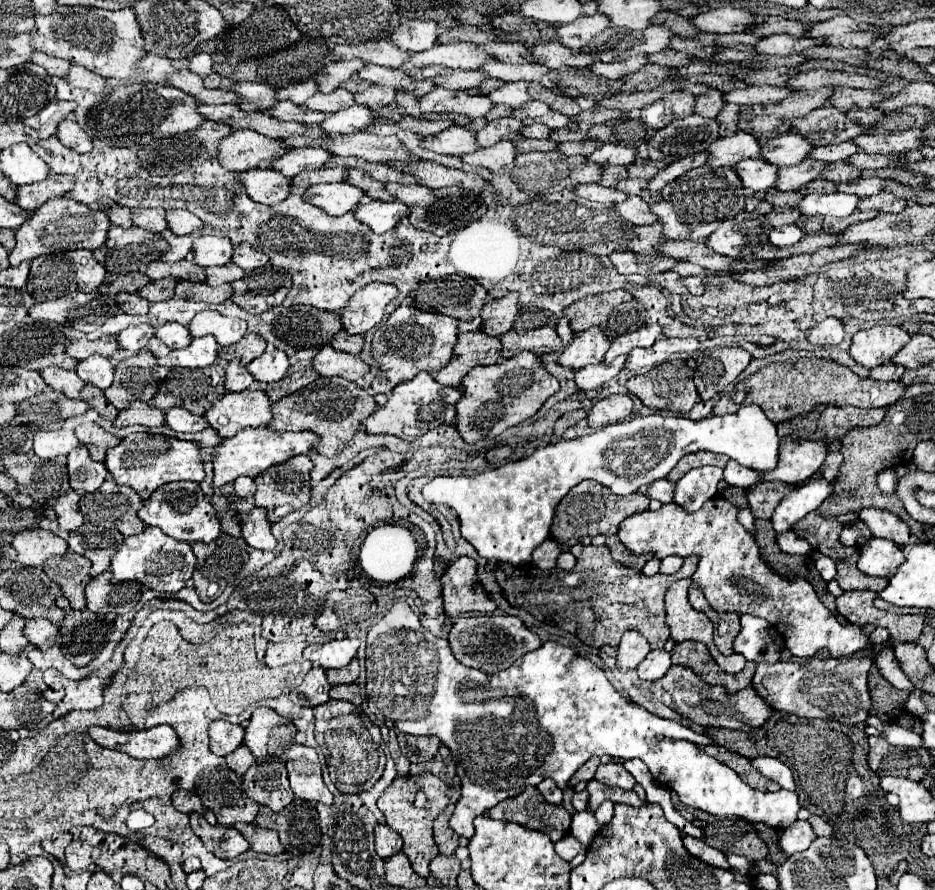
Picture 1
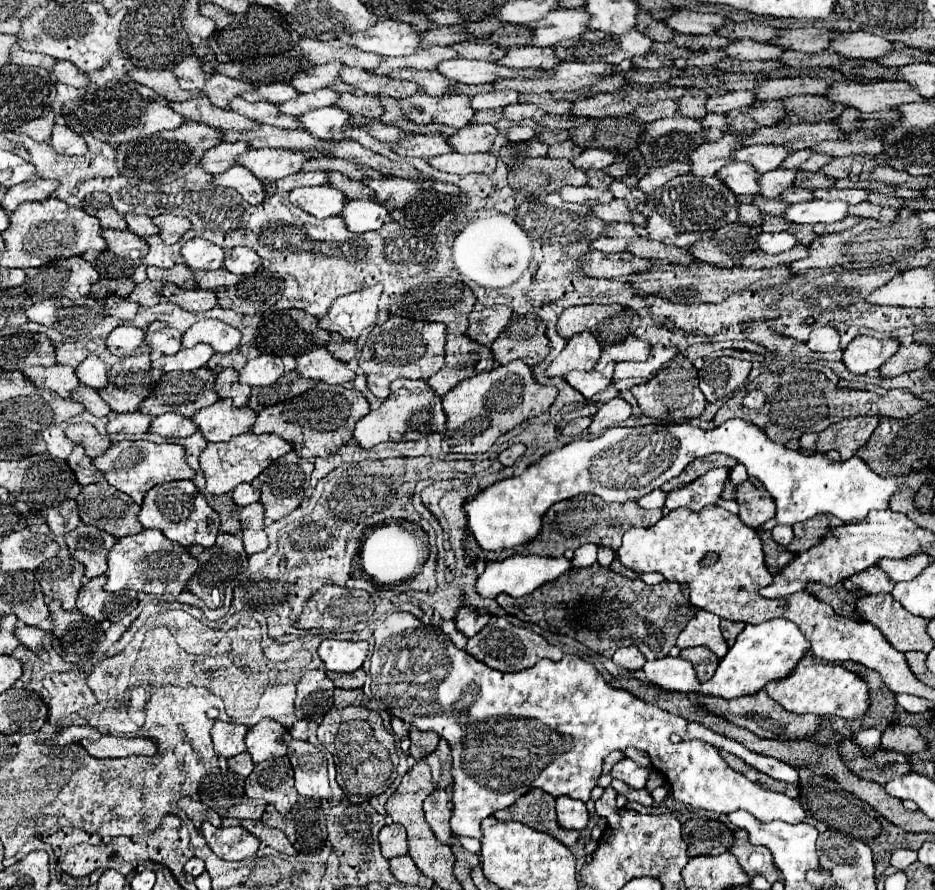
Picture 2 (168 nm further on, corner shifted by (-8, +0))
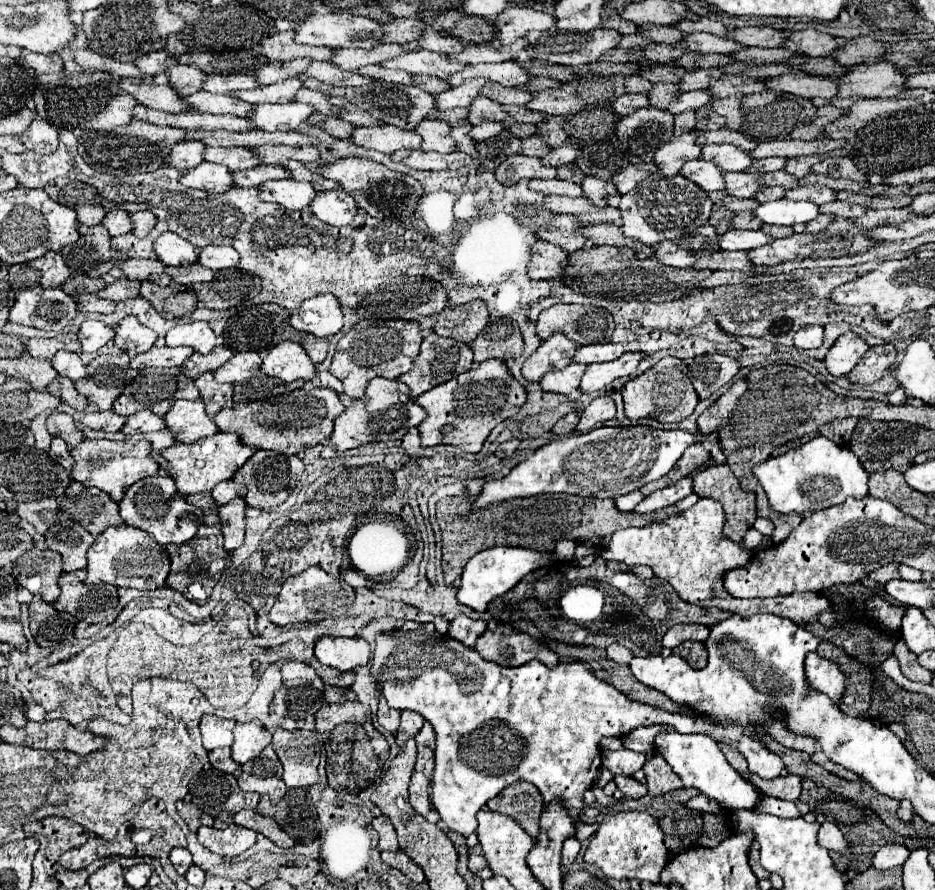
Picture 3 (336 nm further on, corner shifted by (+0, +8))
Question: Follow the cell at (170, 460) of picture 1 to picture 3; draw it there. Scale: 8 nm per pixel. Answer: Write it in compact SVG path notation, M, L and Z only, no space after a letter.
M83 440L75 450L71 450L71 456L75 458L75 468L71 470L71 476L77 482L83 482L87 486L95 486L103 492L107 492L115 502L121 502L125 492L131 484L137 480L143 480L147 476L155 476L159 472L159 464L151 456L151 442L147 440Z

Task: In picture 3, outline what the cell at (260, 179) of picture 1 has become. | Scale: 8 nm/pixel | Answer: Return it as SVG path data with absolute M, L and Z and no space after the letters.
M201 162L197 168L187 170L181 176L181 184L207 192L227 192L235 186L231 170L225 164L215 162Z

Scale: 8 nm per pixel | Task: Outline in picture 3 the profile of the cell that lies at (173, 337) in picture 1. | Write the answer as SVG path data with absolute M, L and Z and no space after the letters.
M127 316L115 326L115 346L125 352L147 352L157 342L157 332L143 326L137 316Z

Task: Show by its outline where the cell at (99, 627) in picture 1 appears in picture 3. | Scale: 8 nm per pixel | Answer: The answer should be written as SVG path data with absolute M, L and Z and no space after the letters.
M39 596L31 600L29 612L31 612L29 628L39 646L55 650L61 644L73 640L73 632L77 626L77 620L73 616L57 612L53 604L43 602Z

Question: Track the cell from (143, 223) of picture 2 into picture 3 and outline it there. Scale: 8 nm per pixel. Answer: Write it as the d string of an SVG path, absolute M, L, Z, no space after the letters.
M121 208L109 210L105 220L103 220L103 226L109 230L111 236L121 236L121 234L127 234L127 232L133 230L129 214L125 210L121 210Z

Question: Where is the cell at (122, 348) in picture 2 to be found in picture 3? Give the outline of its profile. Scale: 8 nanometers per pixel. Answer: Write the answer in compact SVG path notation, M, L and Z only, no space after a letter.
M85 320L79 328L79 338L81 338L81 352L97 352L115 338L115 328L97 320Z

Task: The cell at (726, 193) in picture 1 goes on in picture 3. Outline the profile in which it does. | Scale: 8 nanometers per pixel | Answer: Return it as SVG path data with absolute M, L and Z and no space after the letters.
M657 172L657 174L651 174L647 180L643 180L639 188L623 194L619 210L623 216L621 228L625 236L641 240L647 246L655 246L663 240L673 240L687 232L695 232L695 228L707 224L713 212L713 202L709 194L703 192L703 188L691 182L689 178L681 174L669 178Z

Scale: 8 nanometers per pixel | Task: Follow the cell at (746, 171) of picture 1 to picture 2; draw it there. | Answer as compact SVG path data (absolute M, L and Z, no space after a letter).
M731 162L725 164L725 168L721 168L719 174L715 176L723 180L723 184L727 184L727 188L735 192L735 196L747 196L759 192L759 174L755 172L755 168L751 168L751 164Z

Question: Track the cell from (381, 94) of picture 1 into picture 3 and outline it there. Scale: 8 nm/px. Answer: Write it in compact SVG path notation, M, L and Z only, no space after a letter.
M303 88L303 92L299 92L299 96L295 96L295 100L313 104L315 110L319 114L325 114L325 116L335 116L335 114L339 114L343 110L341 106L333 106L329 102L329 96L325 96L323 92L315 92L315 90L309 90L309 88Z

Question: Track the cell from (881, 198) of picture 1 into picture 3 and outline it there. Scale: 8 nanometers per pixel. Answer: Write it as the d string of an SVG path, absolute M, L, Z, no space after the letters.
M835 200L835 202L827 202L819 206L821 214L835 214L837 218L859 218L867 212L865 206L855 204L855 202L847 202L847 200Z

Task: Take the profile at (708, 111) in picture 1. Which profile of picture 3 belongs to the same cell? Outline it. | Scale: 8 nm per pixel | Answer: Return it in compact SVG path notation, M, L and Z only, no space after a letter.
M653 84L651 92L649 92L649 100L651 106L667 110L669 102L673 102L679 96L679 86L677 84Z

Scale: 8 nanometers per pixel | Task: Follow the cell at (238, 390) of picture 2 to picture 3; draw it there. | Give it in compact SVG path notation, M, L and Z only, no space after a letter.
M207 372L207 374L199 376L195 380L195 384L201 392L201 398L207 402L207 414L209 416L215 416L221 408L225 408L227 402L231 400L231 396L233 396L233 386L215 382L213 372Z

